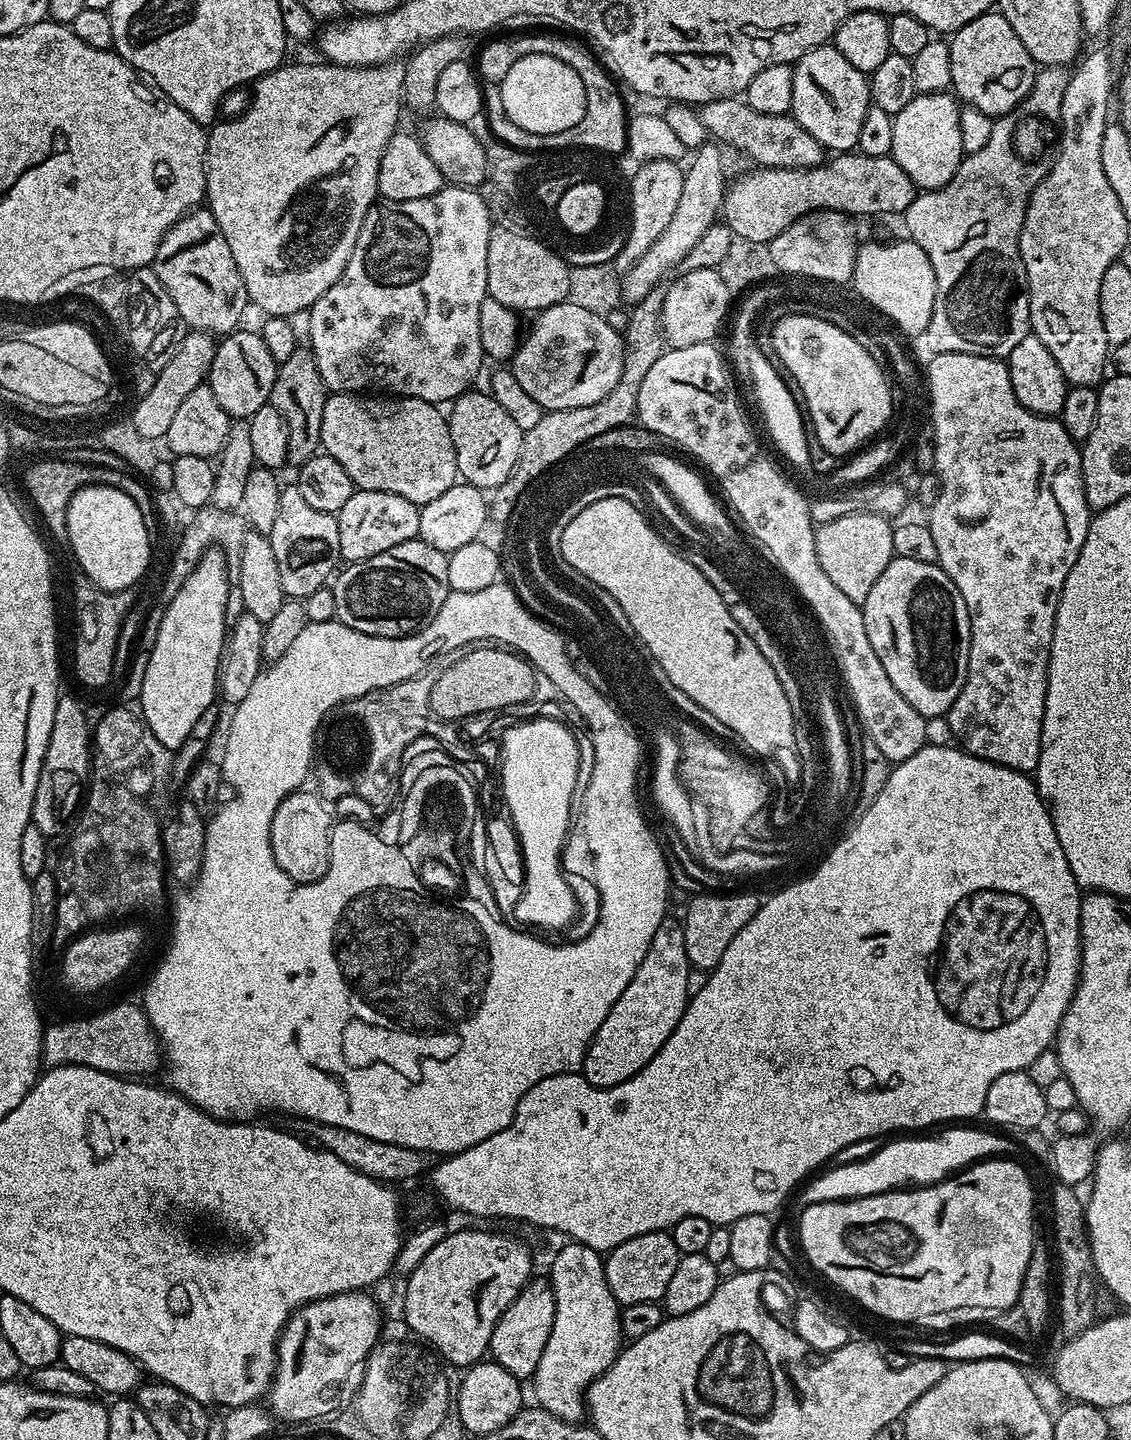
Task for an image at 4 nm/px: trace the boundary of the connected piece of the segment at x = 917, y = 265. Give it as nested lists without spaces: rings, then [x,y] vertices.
[[[910,238],[903,239],[896,240],[893,244],[861,243],[856,253],[856,269],[850,284],[855,295],[865,300],[871,309],[880,312],[901,333],[923,334],[934,310],[934,266],[930,266],[930,258],[922,246]]]

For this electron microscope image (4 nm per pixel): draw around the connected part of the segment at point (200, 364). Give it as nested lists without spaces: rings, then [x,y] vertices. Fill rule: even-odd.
[[[192,330],[185,334],[174,358],[170,358],[170,362],[166,362],[166,366],[156,372],[154,386],[150,386],[146,395],[135,401],[132,409],[136,409],[130,412],[131,422],[142,438],[156,442],[159,436],[160,439],[167,437],[170,421],[178,411],[178,406],[182,406],[182,401],[190,395],[190,390],[201,387],[207,381],[208,371],[214,362],[216,345],[217,341],[209,333]]]

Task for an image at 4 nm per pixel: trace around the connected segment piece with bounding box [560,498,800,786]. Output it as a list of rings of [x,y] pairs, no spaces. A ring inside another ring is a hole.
[[[602,498],[598,502],[586,506],[586,510],[582,510],[582,514],[578,514],[578,518],[574,518],[570,522],[570,526],[566,526],[562,533],[560,549],[562,550],[562,559],[578,574],[584,575],[594,586],[600,586],[602,590],[606,590],[606,593],[610,594],[610,597],[622,606],[627,621],[634,626],[634,634],[638,634],[638,638],[644,643],[646,650],[650,650],[650,654],[656,659],[658,666],[662,666],[662,670],[666,670],[666,678],[670,678],[670,682],[674,682],[674,686],[678,686],[678,690],[682,690],[682,694],[686,694],[686,698],[694,698],[694,702],[698,702],[698,706],[702,706],[702,710],[710,710],[710,714],[714,714],[714,718],[718,718],[718,722],[730,726],[730,730],[734,730],[734,734],[738,738],[744,739],[750,745],[750,750],[756,752],[757,757],[763,758],[765,756],[766,759],[773,760],[780,767],[781,774],[792,783],[792,786],[799,785],[799,752],[796,749],[795,734],[792,733],[795,722],[786,698],[786,690],[782,690],[782,682],[778,682],[778,674],[774,674],[774,666],[770,666],[770,662],[766,662],[766,658],[762,658],[762,650],[758,650],[758,646],[754,646],[754,642],[750,642],[750,634],[746,634],[746,630],[742,630],[742,626],[738,626],[738,622],[734,622],[726,602],[720,597],[718,590],[714,590],[714,586],[710,586],[710,582],[704,577],[702,570],[695,568],[685,556],[681,556],[676,549],[671,548],[655,532],[651,524],[645,521],[642,513],[633,514],[632,504],[620,498]]]

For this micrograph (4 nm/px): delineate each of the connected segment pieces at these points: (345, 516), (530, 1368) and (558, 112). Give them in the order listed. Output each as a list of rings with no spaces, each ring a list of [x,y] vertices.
[[[382,490],[352,491],[346,506],[335,513],[341,561],[357,564],[366,558],[374,558],[374,554],[394,550],[394,546],[402,546],[402,542],[417,539],[420,535],[420,510],[421,505],[399,494],[386,494]]]
[[[533,1278],[518,1294],[518,1298],[514,1298],[514,1302],[510,1302],[510,1306],[502,1314],[502,1318],[498,1318],[498,1322],[494,1326],[494,1334],[488,1343],[488,1352],[491,1359],[498,1366],[502,1366],[510,1374],[514,1374],[516,1379],[524,1382],[531,1378],[538,1370],[538,1361],[542,1358],[542,1350],[546,1350],[546,1341],[550,1338],[550,1330],[554,1330],[554,1290],[552,1289],[551,1279]]]
[[[530,54],[526,58],[518,58],[510,70],[506,70],[506,78],[498,85],[500,104],[504,107],[503,119],[509,124],[518,126],[530,134],[553,136],[562,130],[574,128],[586,114],[586,90],[582,86],[582,78],[566,62],[546,54]]]

